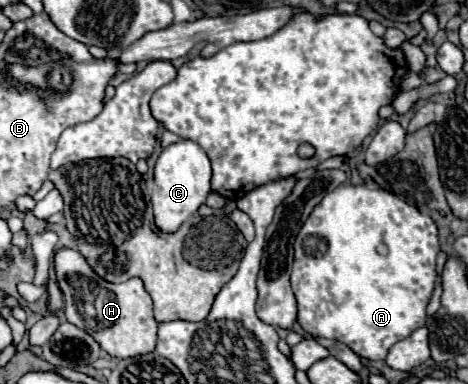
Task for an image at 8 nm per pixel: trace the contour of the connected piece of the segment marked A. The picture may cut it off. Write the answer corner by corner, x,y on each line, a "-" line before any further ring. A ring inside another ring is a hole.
365,184
338,186
336,190
332,190
330,194
324,196
324,200
314,208
310,218
304,222
302,230
296,236
294,250
296,250
296,256
294,256
294,268
292,268
292,288
294,288
294,294
296,294
296,302
298,302
298,324
304,328
306,334
338,340
338,342
350,346
350,350
354,350
360,358
384,360
388,350
396,342
408,338
416,328
422,328
426,324
426,306
428,306
432,292
436,288
436,256
440,252
438,228
436,228
436,224
432,222
430,216
418,212
418,208
406,204
398,196
378,187
370,188

